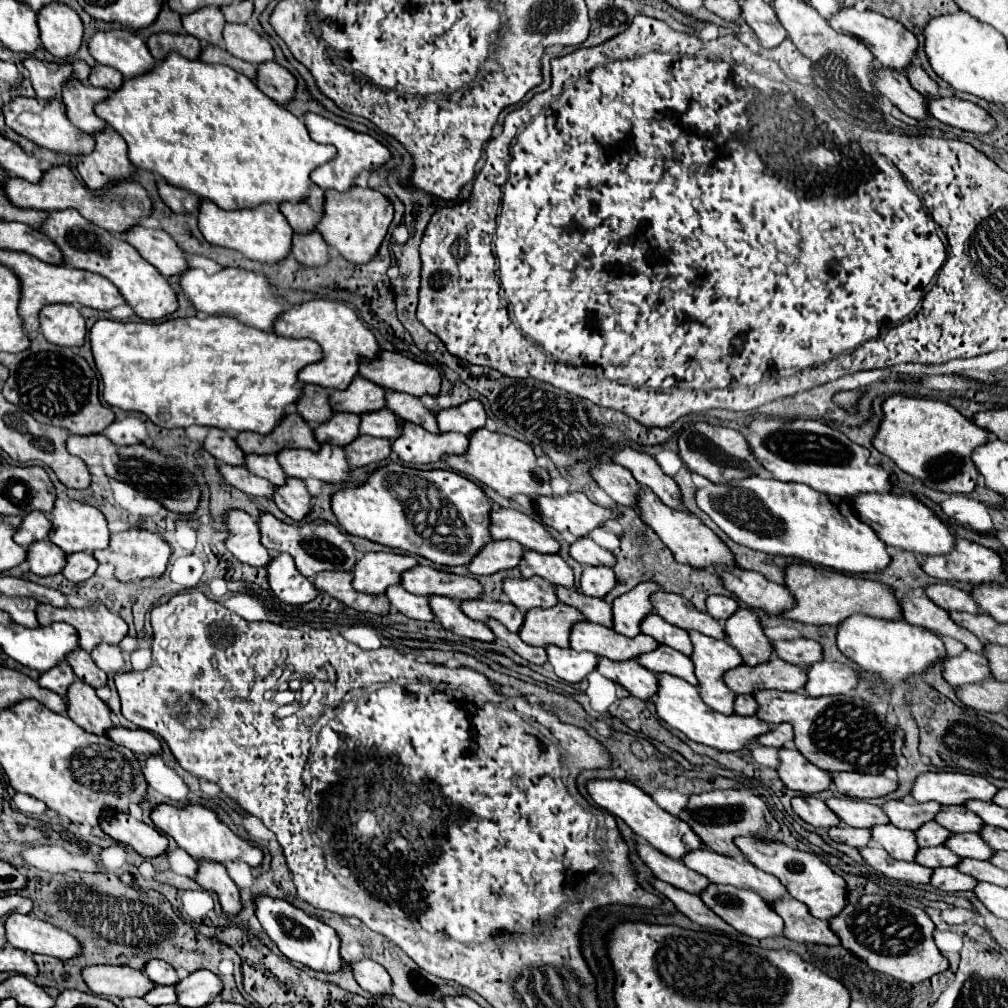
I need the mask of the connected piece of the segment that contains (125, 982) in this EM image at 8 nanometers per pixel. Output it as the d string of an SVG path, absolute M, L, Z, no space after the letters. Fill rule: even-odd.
M89 966L83 970L83 980L97 996L145 996L153 990L153 982L135 968L129 966Z

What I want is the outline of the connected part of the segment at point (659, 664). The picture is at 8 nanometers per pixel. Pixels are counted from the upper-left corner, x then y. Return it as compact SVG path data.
M663 646L657 648L657 652L649 652L645 656L639 656L641 666L645 666L647 670L655 672L655 674L671 674L671 676L679 676L683 680L687 680L689 684L697 686L697 678L695 678L695 666L691 662L691 658L687 658L685 654Z

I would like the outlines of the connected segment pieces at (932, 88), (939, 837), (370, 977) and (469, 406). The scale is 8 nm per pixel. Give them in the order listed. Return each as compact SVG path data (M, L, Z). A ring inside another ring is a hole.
M909 64L909 68L905 68L905 74L907 74L911 86L919 94L923 94L923 96L935 96L935 94L939 94L939 86L927 76L927 72L921 66Z
M929 822L929 824L923 824L917 832L917 844L921 844L921 848L925 846L943 846L949 838L951 838L951 832L943 826L939 826L937 822Z
M359 960L349 964L353 970L353 976L357 980L357 984L371 992L371 994L387 994L391 988L391 980L389 974L385 972L385 968L381 968L377 962L373 960Z
M469 400L457 408L437 412L441 432L459 432L471 436L477 428L485 428L487 414L479 400Z

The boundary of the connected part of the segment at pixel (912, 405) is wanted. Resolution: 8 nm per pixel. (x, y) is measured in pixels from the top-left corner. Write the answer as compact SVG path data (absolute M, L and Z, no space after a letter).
M893 394L881 404L883 418L873 436L873 446L889 456L903 472L923 480L929 488L949 494L969 494L977 484L971 452L987 442L987 432L959 414L953 406L931 398Z

